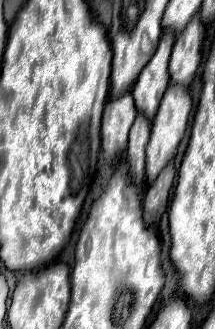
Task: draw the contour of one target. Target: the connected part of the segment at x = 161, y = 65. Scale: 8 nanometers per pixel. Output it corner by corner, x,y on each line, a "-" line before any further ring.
164,31
152,61
142,69
140,77
136,79
136,83
132,87
136,109
140,113
144,113
148,119
152,119
156,115
156,105
160,105
160,97
164,95
164,89
170,81
168,57
170,57
172,41
174,41
174,33

